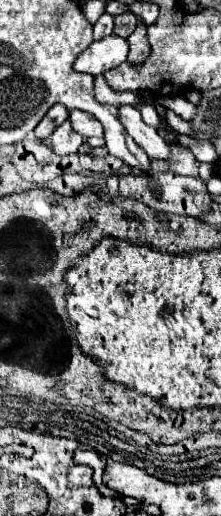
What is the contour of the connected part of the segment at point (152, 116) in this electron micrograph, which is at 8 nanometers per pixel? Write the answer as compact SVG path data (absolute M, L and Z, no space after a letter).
M143 104L137 106L139 111L141 112L141 116L143 116L143 120L151 126L151 128L155 128L155 130L159 130L163 124L161 124L161 116L159 116L154 106L149 104Z

